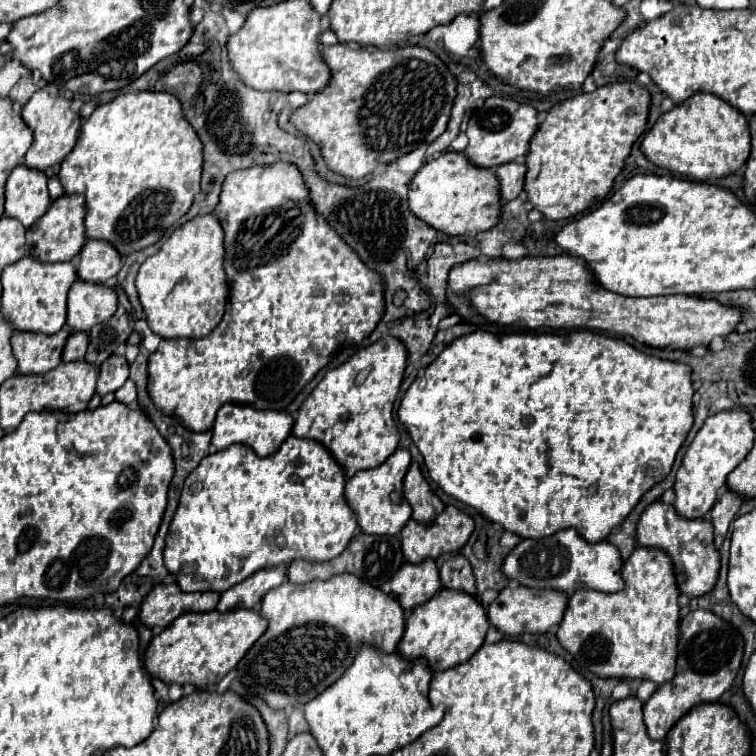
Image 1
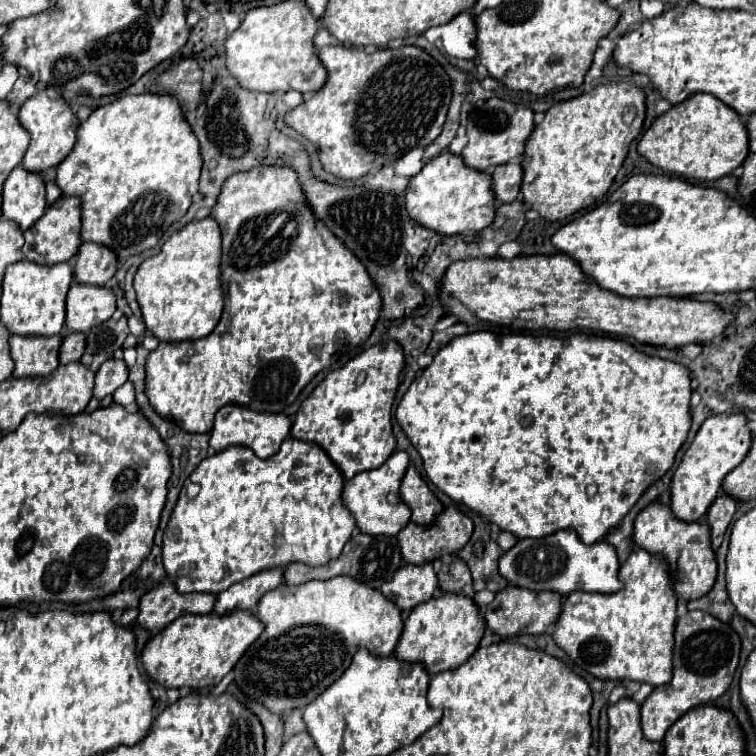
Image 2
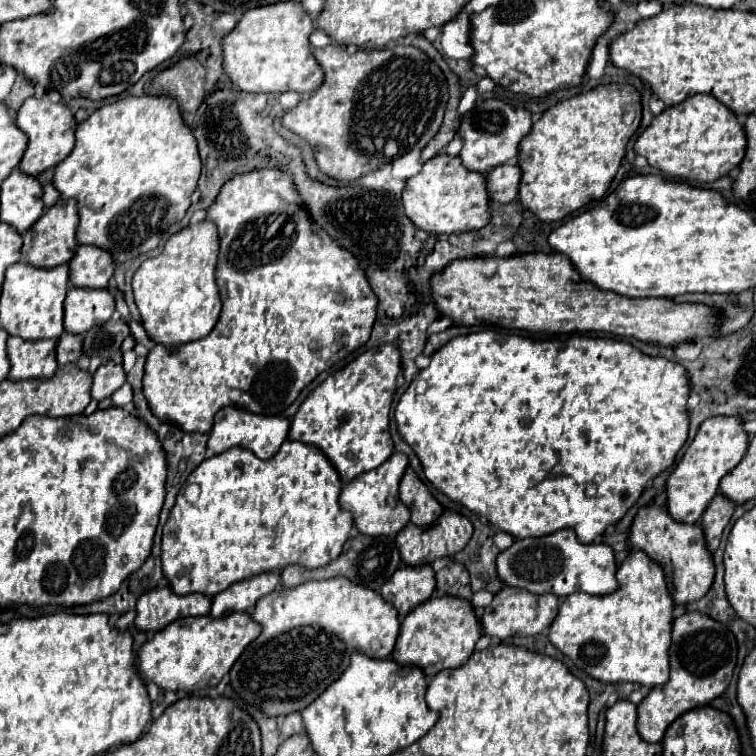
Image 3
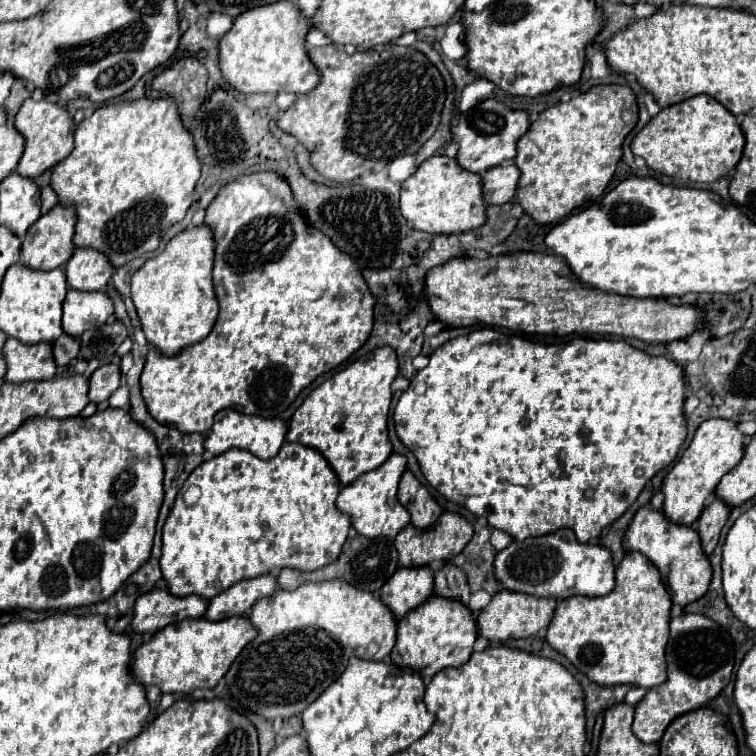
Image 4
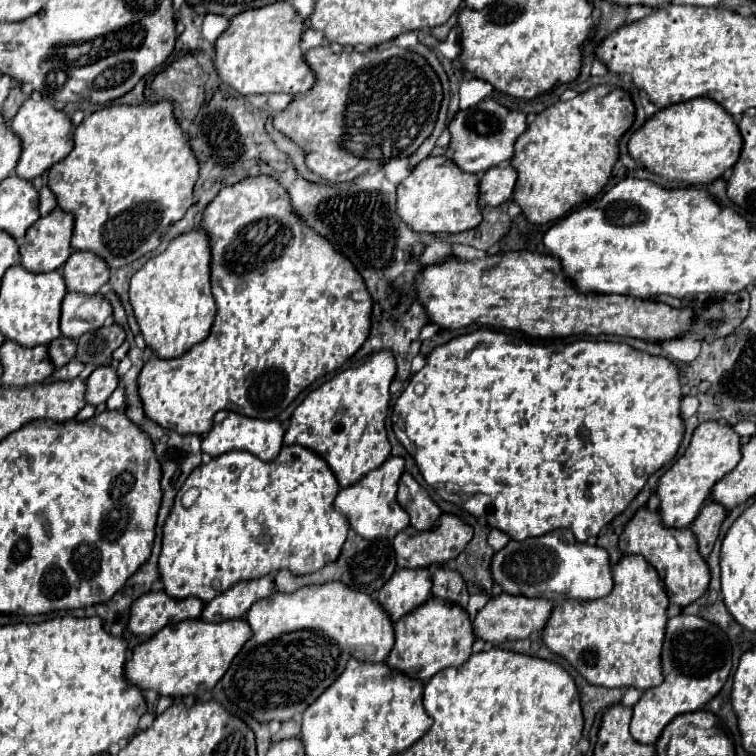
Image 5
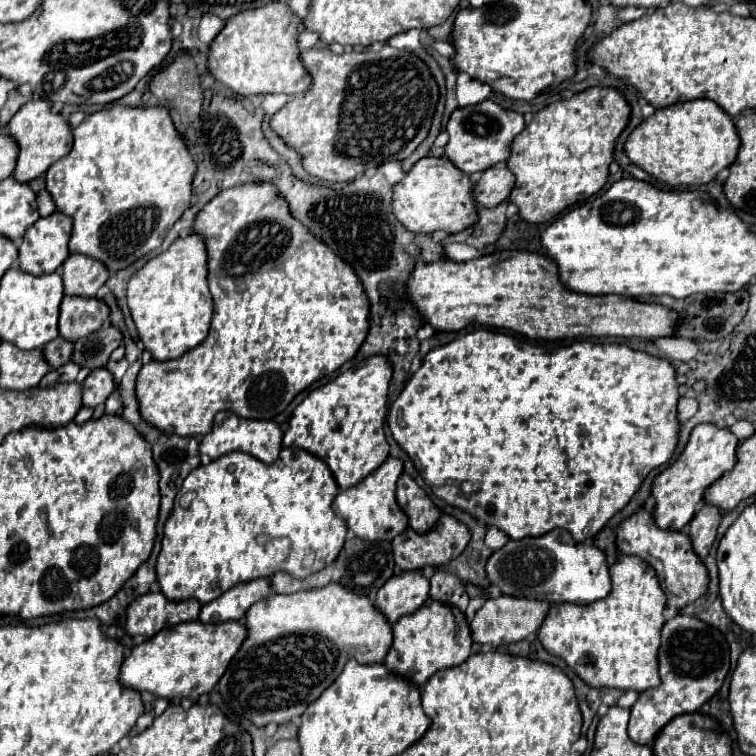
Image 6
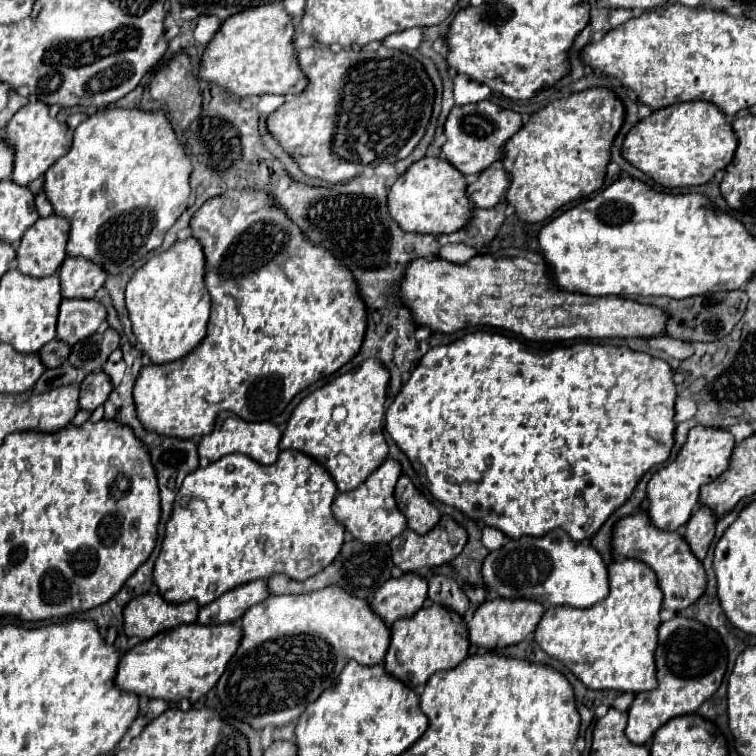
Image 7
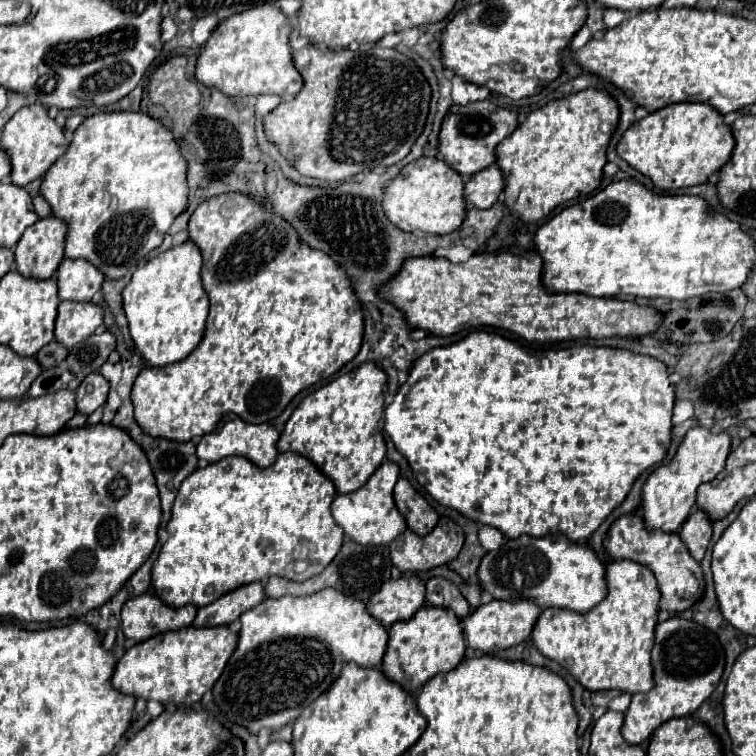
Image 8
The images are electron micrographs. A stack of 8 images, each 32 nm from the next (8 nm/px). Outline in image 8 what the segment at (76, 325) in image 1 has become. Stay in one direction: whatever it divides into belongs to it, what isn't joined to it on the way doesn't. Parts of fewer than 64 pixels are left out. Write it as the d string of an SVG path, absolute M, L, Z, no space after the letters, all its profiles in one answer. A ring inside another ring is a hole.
M62 302L58 306L54 336L66 348L92 336L104 320L104 308L92 302Z

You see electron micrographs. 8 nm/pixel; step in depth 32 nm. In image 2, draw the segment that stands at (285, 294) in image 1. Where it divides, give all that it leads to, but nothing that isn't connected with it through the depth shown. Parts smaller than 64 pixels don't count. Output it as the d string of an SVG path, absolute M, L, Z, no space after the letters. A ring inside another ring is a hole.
M258 166L246 172L236 172L228 176L228 180L222 186L222 192L218 196L216 206L212 208L212 218L218 220L222 230L222 288L224 288L224 312L216 328L200 340L184 340L184 342L160 342L160 346L150 352L148 364L146 364L146 396L150 398L150 404L160 412L160 416L172 416L182 428L188 428L188 432L210 432L214 414L226 406L226 404L240 404L248 406L256 412L282 412L286 406L290 406L300 390L324 368L334 364L344 352L350 348L356 348L364 344L374 330L374 324L380 318L382 310L382 298L380 292L364 268L364 264L356 258L352 250L348 250L328 228L314 216L312 208L308 206L308 200L302 192L300 180L296 176L296 170L290 166Z

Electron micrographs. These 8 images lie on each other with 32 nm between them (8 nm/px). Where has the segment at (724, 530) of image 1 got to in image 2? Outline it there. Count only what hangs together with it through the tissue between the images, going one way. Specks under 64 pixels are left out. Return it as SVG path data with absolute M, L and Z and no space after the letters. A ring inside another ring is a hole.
M720 494L720 496L714 500L714 504L712 504L712 508L708 510L708 514L706 514L706 522L708 522L710 528L712 528L712 548L714 548L714 550L718 550L720 544L722 544L722 538L724 538L724 534L726 534L726 528L728 528L728 524L730 524L732 518L734 518L736 504L738 504L738 502L736 502L730 494Z

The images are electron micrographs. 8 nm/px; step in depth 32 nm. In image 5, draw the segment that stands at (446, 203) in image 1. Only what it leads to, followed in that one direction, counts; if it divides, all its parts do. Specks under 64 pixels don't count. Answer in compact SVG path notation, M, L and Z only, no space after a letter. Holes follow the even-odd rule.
M430 156L414 168L404 184L398 186L396 212L416 232L458 234L472 230L482 222L478 176L460 170L446 156Z

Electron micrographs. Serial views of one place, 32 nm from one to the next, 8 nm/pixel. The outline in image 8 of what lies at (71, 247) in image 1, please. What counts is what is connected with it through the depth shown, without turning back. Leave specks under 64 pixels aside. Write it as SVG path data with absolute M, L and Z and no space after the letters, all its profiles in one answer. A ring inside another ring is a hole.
M48 216L26 228L16 254L16 270L26 278L50 278L64 258L64 240L68 226L56 216Z

